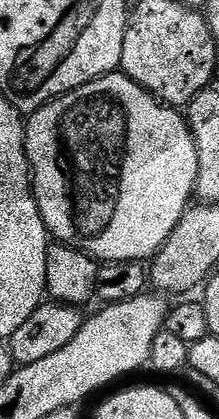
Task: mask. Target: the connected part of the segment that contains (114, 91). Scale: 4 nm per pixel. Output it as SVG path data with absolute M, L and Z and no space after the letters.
M123 71L108 73L96 81L78 87L72 93L66 93L43 105L27 118L24 130L24 146L28 152L28 167L32 170L32 194L36 196L38 211L42 215L44 225L48 229L48 236L53 242L69 245L81 249L97 262L105 261L138 261L147 262L170 239L170 231L178 227L182 215L188 212L190 202L196 192L198 179L198 147L192 138L192 131L188 127L185 114L179 108L165 105L152 94L147 93L138 83L131 81Z

